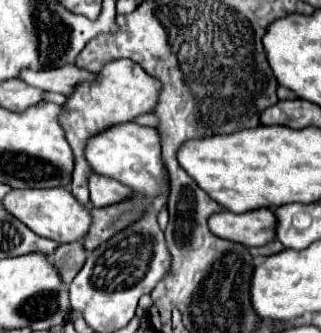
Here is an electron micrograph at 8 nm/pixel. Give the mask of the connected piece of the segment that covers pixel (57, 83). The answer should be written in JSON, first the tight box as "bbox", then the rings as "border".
{"bbox":[21,64,91,94],"border":[[[73,64],[53,68],[53,70],[23,70],[21,80],[29,86],[35,86],[39,90],[47,92],[59,92],[59,94],[71,94],[71,88],[79,84],[79,80],[91,80],[91,72],[83,72],[81,68],[75,68]]]}

